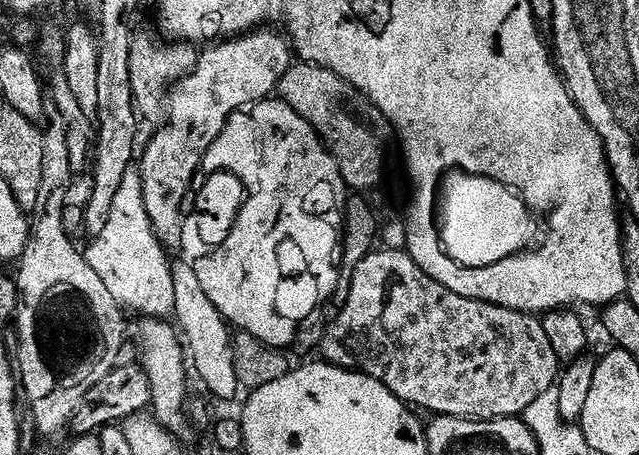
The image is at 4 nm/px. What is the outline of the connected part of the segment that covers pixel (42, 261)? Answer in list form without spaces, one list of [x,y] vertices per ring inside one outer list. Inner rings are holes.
[[[51,110],[48,115],[48,122],[42,131],[42,144],[44,145],[44,174],[40,176],[40,197],[36,197],[36,209],[32,213],[32,222],[30,225],[30,239],[26,242],[26,248],[22,254],[20,262],[17,264],[18,275],[16,274],[16,282],[20,292],[20,306],[16,316],[16,332],[18,335],[19,347],[16,352],[16,371],[20,376],[20,387],[24,392],[24,399],[32,412],[36,415],[36,424],[39,425],[39,433],[42,437],[47,435],[58,435],[62,430],[71,426],[71,419],[77,412],[80,401],[84,400],[84,395],[102,378],[107,377],[108,373],[115,367],[119,366],[120,359],[118,354],[122,351],[122,342],[126,339],[126,319],[123,308],[118,306],[116,297],[112,297],[112,293],[108,293],[108,289],[104,285],[104,281],[100,281],[100,276],[96,273],[96,269],[92,269],[92,265],[88,265],[85,254],[80,250],[73,238],[67,235],[64,229],[64,209],[66,208],[70,195],[70,182],[76,179],[76,173],[72,169],[72,165],[68,165],[68,141],[66,140],[66,126],[60,117],[60,113]]]

